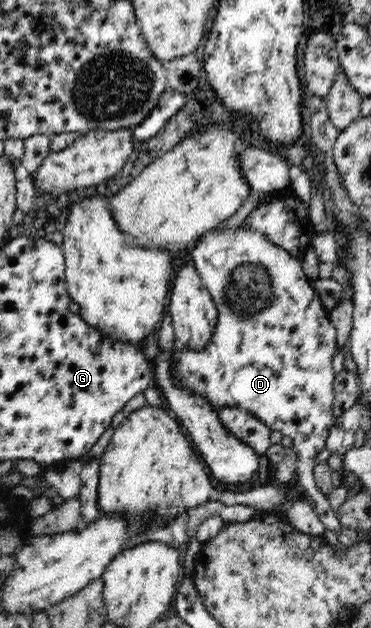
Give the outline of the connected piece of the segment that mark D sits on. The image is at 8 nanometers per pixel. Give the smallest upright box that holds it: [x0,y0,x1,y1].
[173,227,341,530]

